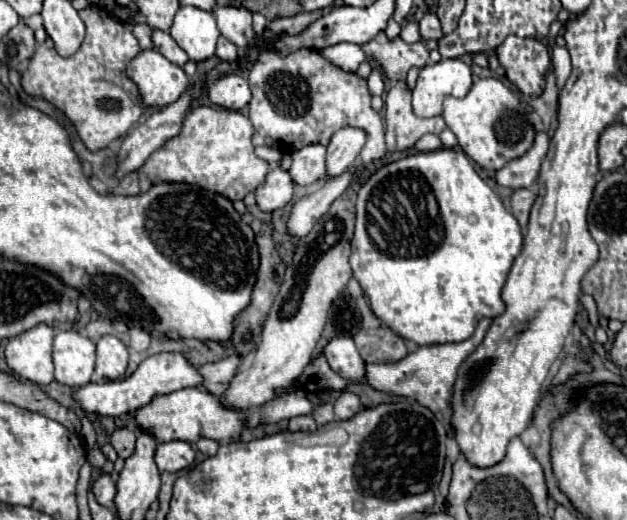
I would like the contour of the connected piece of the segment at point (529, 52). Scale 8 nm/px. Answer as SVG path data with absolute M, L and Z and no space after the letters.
M507 36L507 40L497 48L497 58L505 76L521 90L521 94L533 98L543 94L551 56L541 40Z

